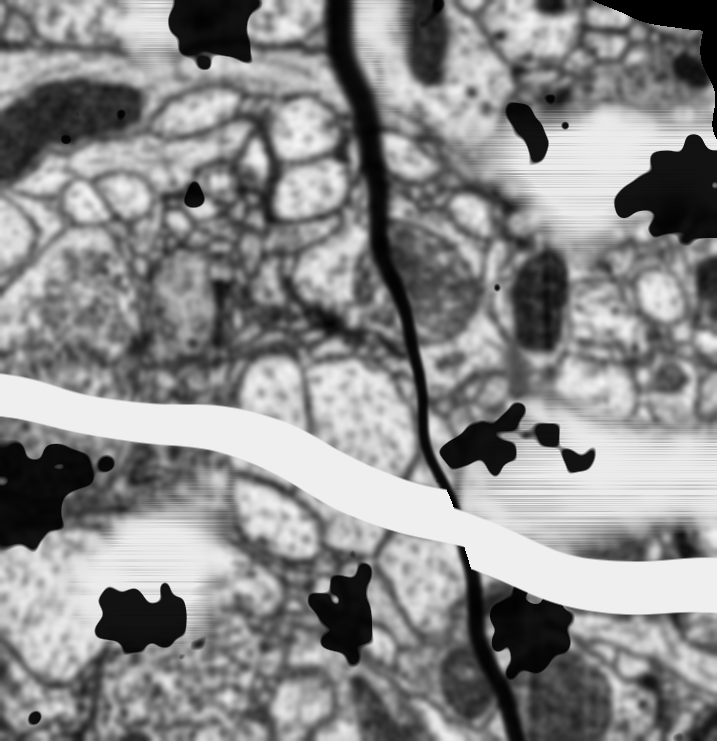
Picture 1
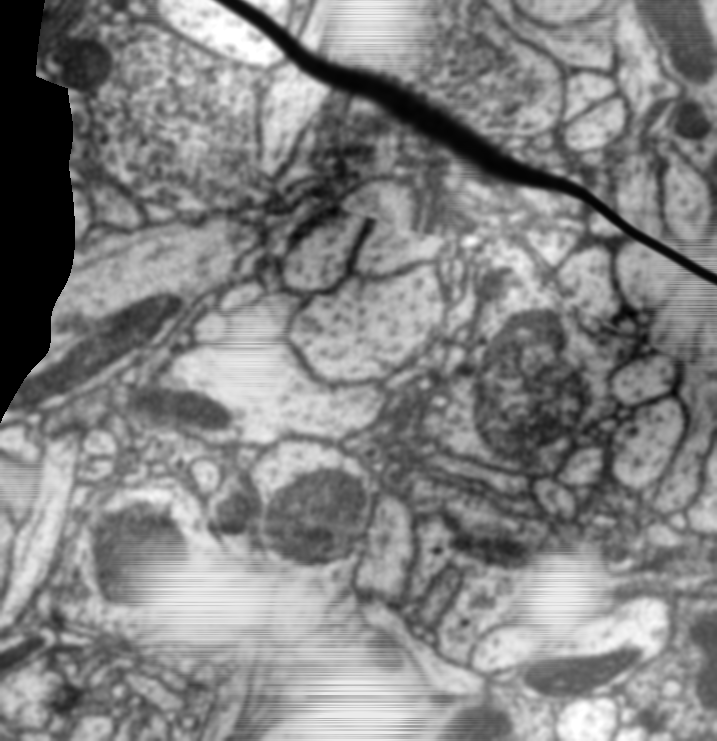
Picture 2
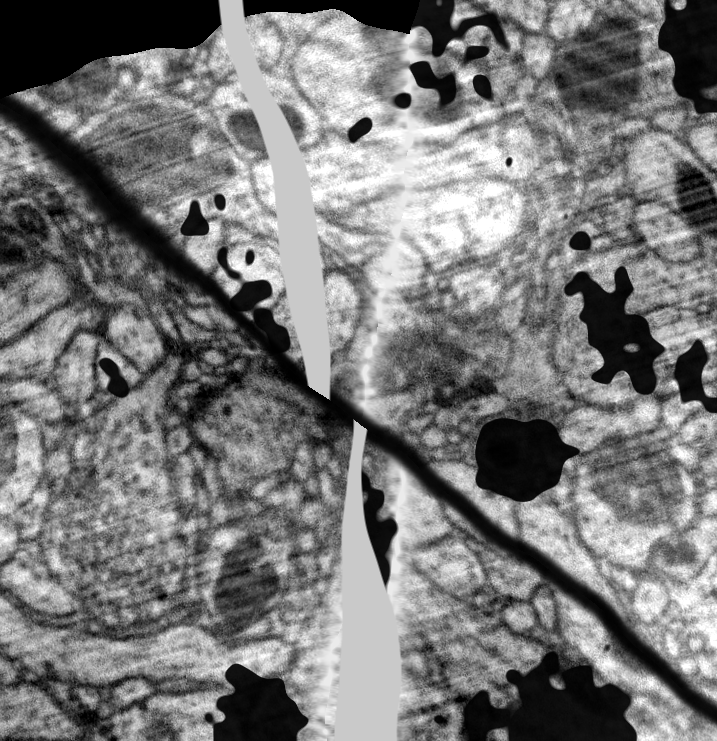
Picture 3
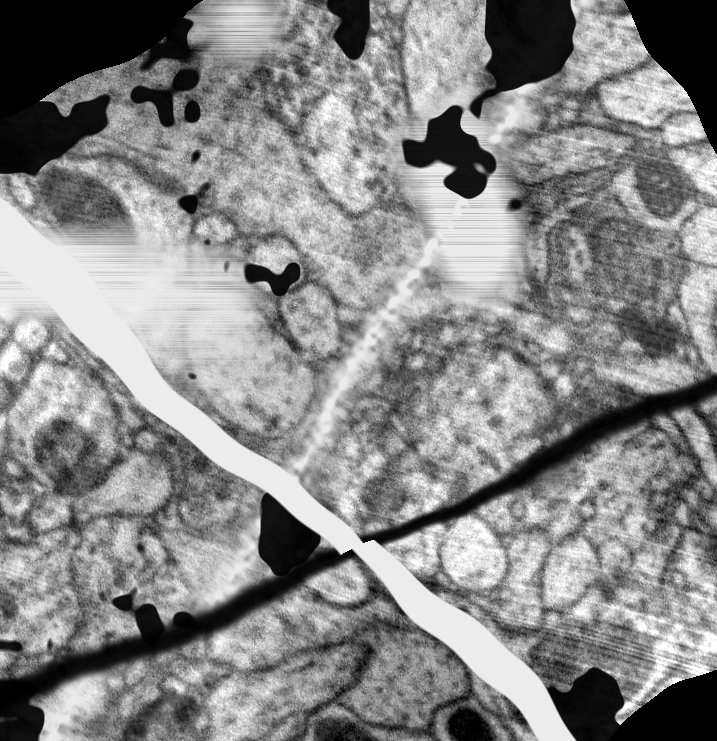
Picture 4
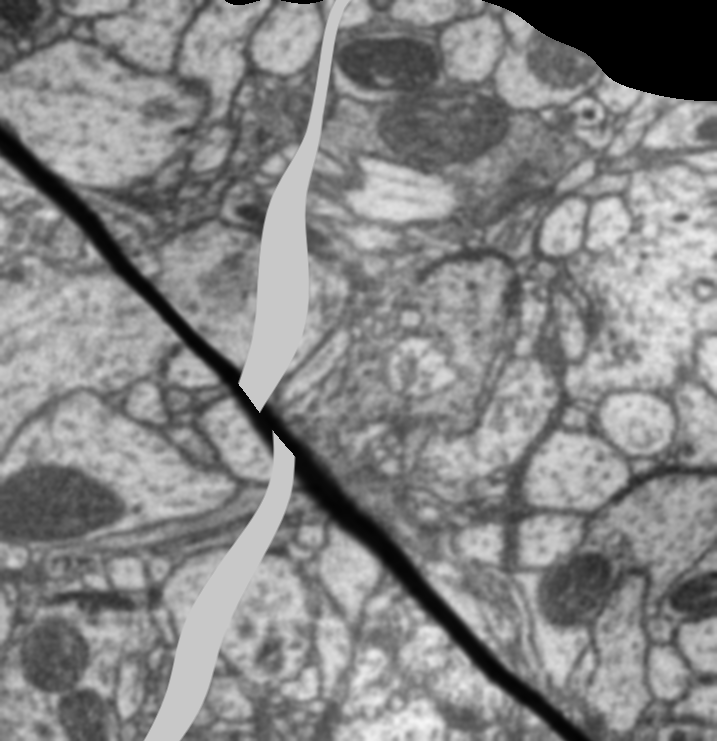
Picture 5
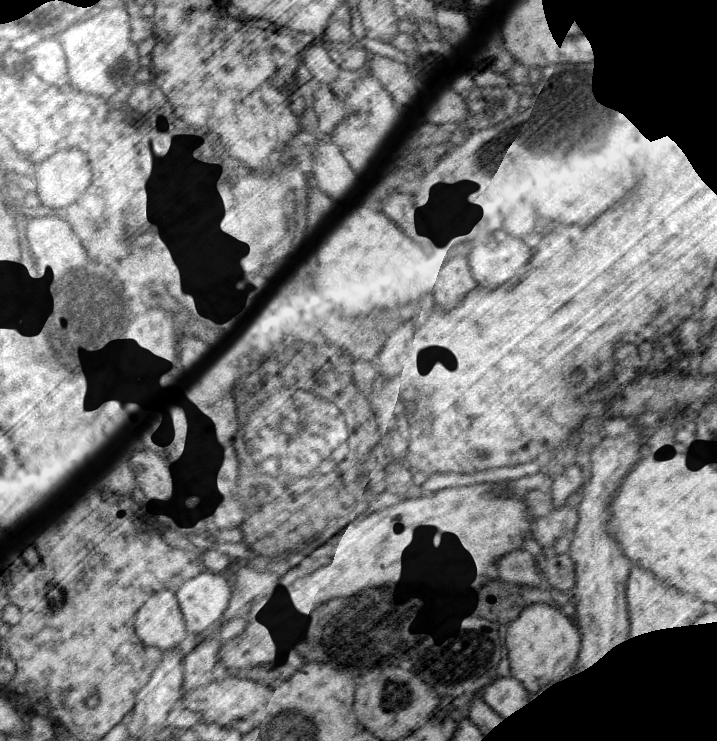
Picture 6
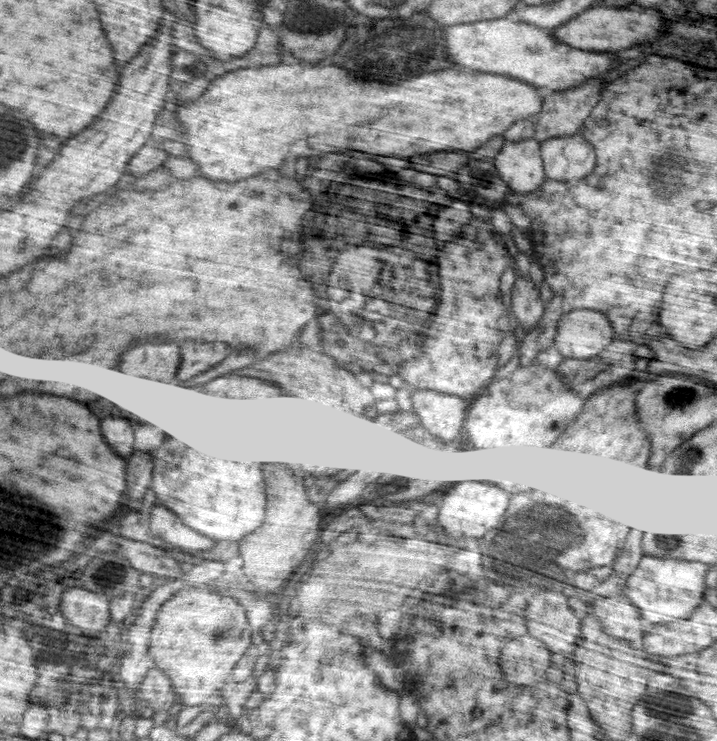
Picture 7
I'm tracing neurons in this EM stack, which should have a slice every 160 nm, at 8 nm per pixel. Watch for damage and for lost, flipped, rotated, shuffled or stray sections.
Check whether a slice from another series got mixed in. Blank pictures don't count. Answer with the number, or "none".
none

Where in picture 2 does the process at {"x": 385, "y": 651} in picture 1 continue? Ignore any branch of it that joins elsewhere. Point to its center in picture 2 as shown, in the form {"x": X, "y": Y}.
{"x": 206, "y": 330}

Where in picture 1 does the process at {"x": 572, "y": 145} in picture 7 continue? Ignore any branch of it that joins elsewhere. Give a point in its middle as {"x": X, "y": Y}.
{"x": 130, "y": 198}

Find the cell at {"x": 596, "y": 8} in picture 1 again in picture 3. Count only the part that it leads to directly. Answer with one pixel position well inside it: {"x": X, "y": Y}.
{"x": 570, "y": 12}

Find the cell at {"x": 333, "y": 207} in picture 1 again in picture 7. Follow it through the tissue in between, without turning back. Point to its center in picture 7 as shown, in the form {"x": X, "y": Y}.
{"x": 524, "y": 416}

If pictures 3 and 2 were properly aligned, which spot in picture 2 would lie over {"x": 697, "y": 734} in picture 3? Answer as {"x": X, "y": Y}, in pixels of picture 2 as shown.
{"x": 46, "y": 418}

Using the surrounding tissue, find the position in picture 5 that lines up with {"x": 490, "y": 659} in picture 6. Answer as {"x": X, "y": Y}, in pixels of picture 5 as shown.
{"x": 341, "y": 58}

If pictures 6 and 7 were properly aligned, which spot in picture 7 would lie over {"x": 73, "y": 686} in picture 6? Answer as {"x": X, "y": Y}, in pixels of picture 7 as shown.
{"x": 663, "y": 123}

